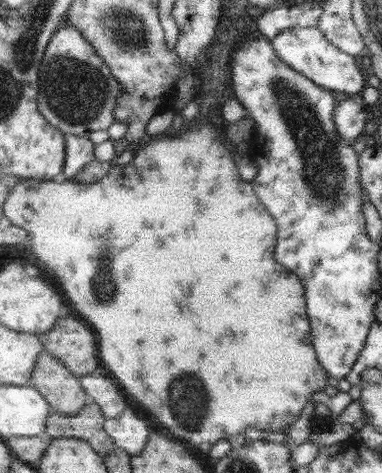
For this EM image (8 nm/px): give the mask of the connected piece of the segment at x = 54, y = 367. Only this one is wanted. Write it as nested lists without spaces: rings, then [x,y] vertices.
[[[46,352],[37,357],[30,385],[37,388],[51,409],[57,413],[73,415],[84,405],[91,403],[78,376],[69,371],[61,360]]]

